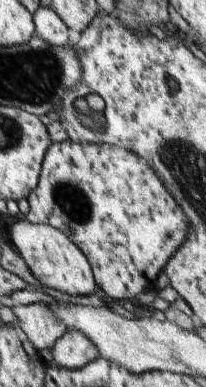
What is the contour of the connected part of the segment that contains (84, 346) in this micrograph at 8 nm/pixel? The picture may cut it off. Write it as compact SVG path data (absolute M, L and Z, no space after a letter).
M67 330L51 351L54 359L51 365L70 370L81 369L100 357L98 348L89 337L72 330Z

